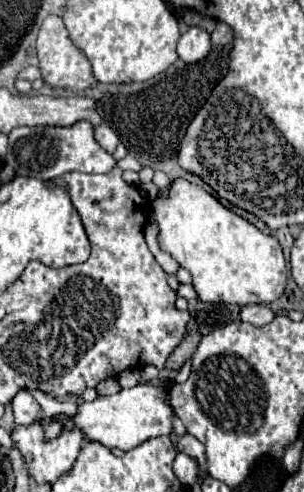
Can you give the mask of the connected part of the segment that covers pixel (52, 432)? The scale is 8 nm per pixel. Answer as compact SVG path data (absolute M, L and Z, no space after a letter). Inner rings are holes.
M49 421L49 423L45 423L43 429L45 429L45 431L43 431L43 439L45 439L45 441L51 441L51 439L57 439L57 437L61 435L63 425L61 425L59 421Z

